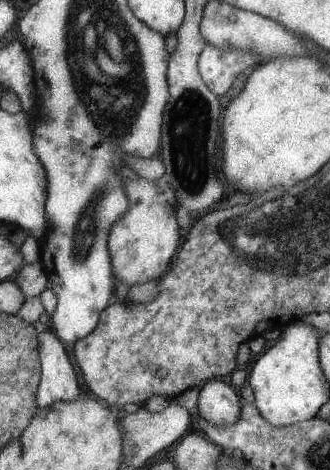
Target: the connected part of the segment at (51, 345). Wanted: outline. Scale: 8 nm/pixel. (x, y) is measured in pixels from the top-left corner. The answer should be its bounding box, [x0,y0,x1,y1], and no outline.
[36,328,79,407]

